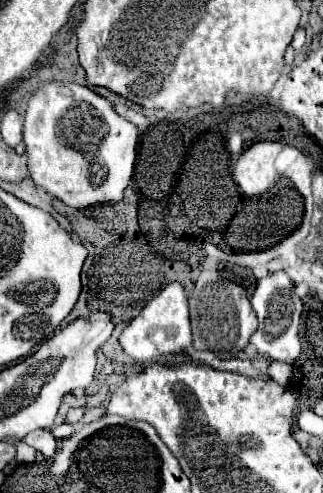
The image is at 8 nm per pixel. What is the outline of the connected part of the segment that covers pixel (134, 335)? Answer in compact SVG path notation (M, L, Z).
M170 283L166 285L142 311L138 317L132 319L132 323L126 325L126 329L120 335L120 345L136 361L158 361L160 357L168 353L186 353L194 361L202 361L210 367L224 369L224 371L234 371L234 373L244 373L248 377L258 377L262 375L252 367L250 361L244 359L226 359L222 361L220 357L214 357L212 353L206 351L196 351L192 347L192 333L190 333L190 319L188 319L188 295L180 283Z

